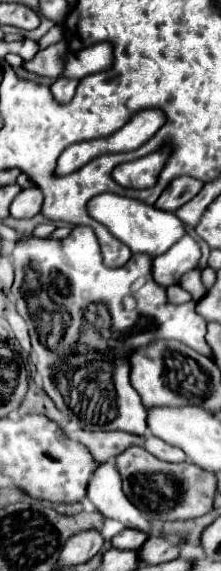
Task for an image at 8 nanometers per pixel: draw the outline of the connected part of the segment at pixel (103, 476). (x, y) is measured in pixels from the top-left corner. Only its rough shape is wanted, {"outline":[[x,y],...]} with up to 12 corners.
{"outline":[[115,463],[99,465],[87,497],[107,519],[151,535],[125,497]]}

